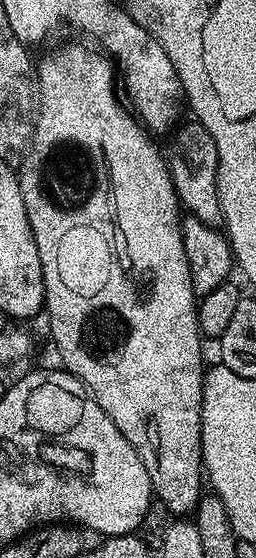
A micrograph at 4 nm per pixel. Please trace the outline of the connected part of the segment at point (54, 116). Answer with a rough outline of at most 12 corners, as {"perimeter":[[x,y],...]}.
{"perimeter":[[102,54],[17,167],[62,366],[168,516],[205,487],[164,152]]}

